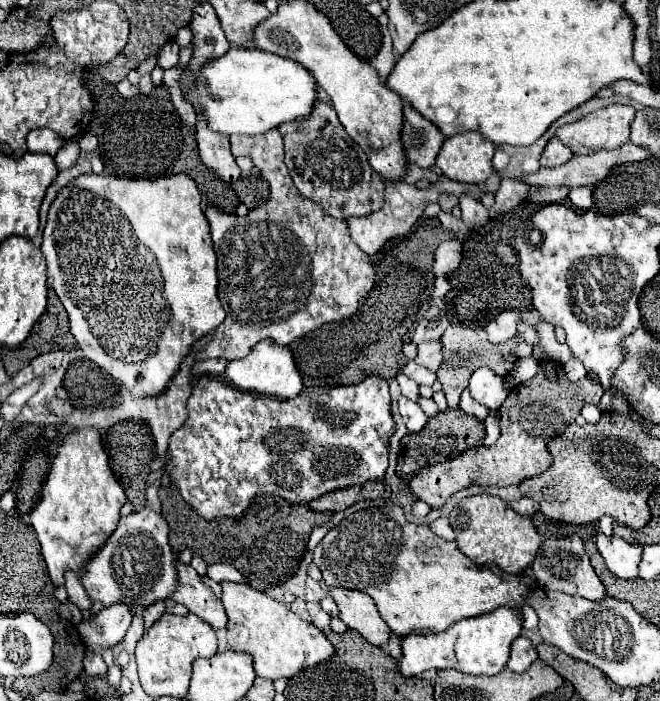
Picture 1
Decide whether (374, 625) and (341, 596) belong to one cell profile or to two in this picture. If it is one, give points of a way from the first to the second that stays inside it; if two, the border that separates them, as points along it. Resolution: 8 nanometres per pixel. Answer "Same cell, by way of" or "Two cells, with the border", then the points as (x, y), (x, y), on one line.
Same cell, by way of (357, 612)

